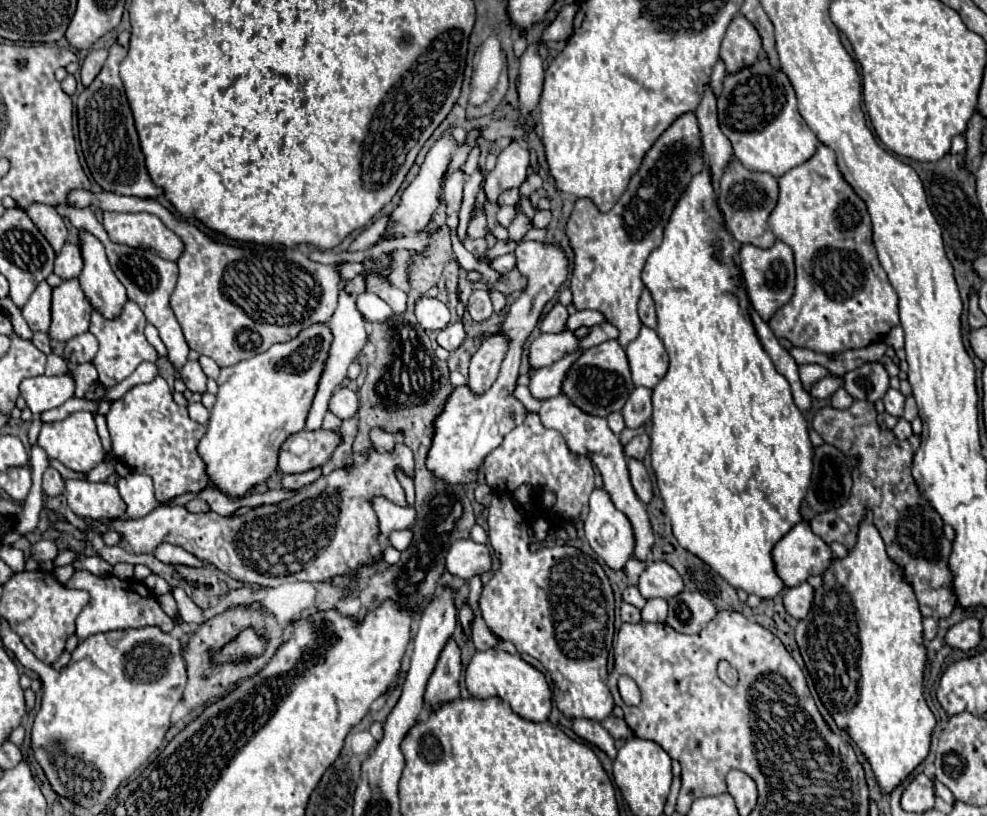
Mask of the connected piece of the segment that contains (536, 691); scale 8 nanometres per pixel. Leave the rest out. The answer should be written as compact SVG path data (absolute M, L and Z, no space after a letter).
M495 648L475 652L475 656L471 658L471 662L467 666L465 682L467 682L471 696L475 696L475 698L499 696L501 700L509 702L511 710L525 720L545 722L549 718L551 690L545 680L545 674L539 672L537 668L533 668L531 664L527 664L519 654L509 654L509 652L495 650Z

